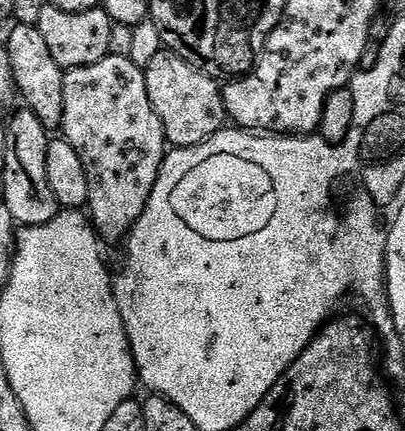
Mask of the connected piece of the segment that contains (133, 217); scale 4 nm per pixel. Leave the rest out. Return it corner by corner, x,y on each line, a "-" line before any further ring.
110,54
95,65
66,70
60,130
65,140
80,153
87,169
87,215
93,229
102,240
110,239
117,243
121,239
122,242
145,212
147,201
155,189
155,181
159,177
159,169
167,154
163,121
159,121
155,109
151,109
151,97
147,97
144,70
136,67
126,56

